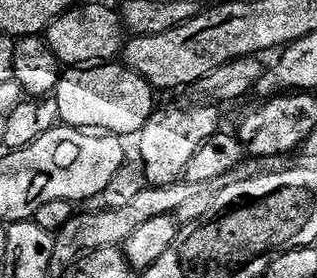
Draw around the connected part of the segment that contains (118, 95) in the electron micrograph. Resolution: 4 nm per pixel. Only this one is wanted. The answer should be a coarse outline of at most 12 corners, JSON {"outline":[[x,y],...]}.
{"outline":[[115,61],[64,70],[66,126],[120,137],[157,107],[151,84]]}

